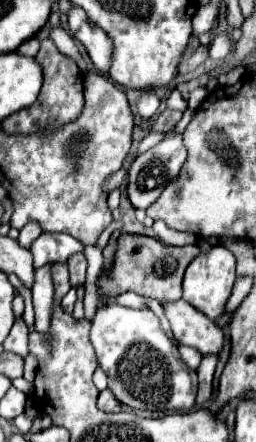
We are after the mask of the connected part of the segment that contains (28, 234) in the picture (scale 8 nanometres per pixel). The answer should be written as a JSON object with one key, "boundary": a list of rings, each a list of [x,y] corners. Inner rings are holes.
{"boundary":[[[28,222],[22,230],[20,230],[20,236],[18,236],[18,242],[20,242],[20,246],[24,246],[24,248],[28,248],[38,236],[42,234],[42,230],[40,230],[40,224],[38,222]]]}

